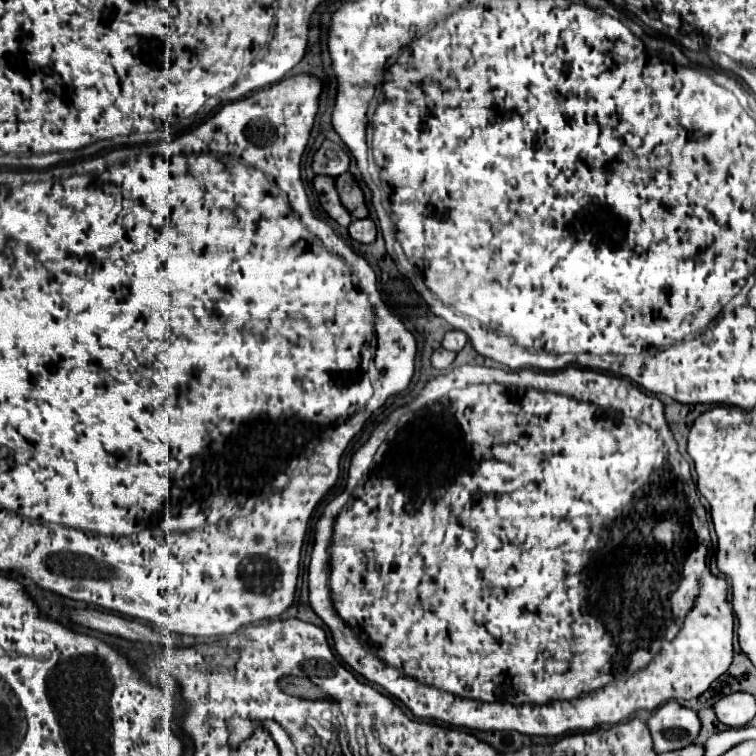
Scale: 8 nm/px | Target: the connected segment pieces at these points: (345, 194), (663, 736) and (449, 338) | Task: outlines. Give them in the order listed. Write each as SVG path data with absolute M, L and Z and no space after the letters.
M342 173L340 177L336 177L336 187L338 187L338 193L340 193L342 205L352 213L354 219L368 217L364 191L360 189L360 185L352 177L352 173Z
M670 701L654 711L648 719L648 727L654 739L654 749L664 753L692 745L702 723L694 709L688 709L678 701Z
M448 331L446 335L444 335L444 341L442 341L442 347L446 347L446 349L450 349L450 351L460 351L464 345L466 345L466 341L468 341L468 337L462 333L462 331Z

